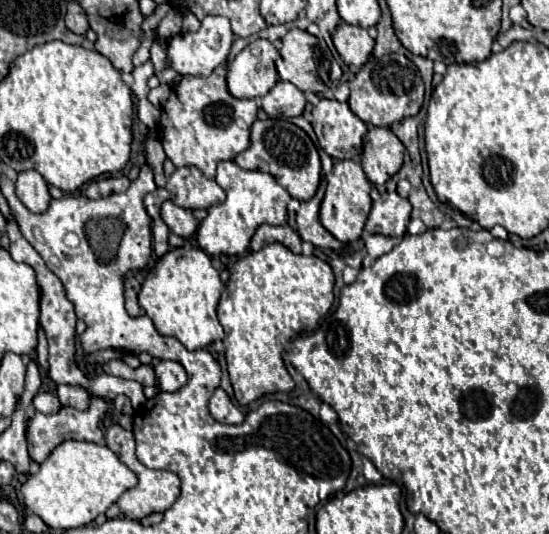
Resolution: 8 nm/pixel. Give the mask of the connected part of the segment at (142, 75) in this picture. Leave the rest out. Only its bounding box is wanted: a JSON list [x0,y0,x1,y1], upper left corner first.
[130,62,154,92]

